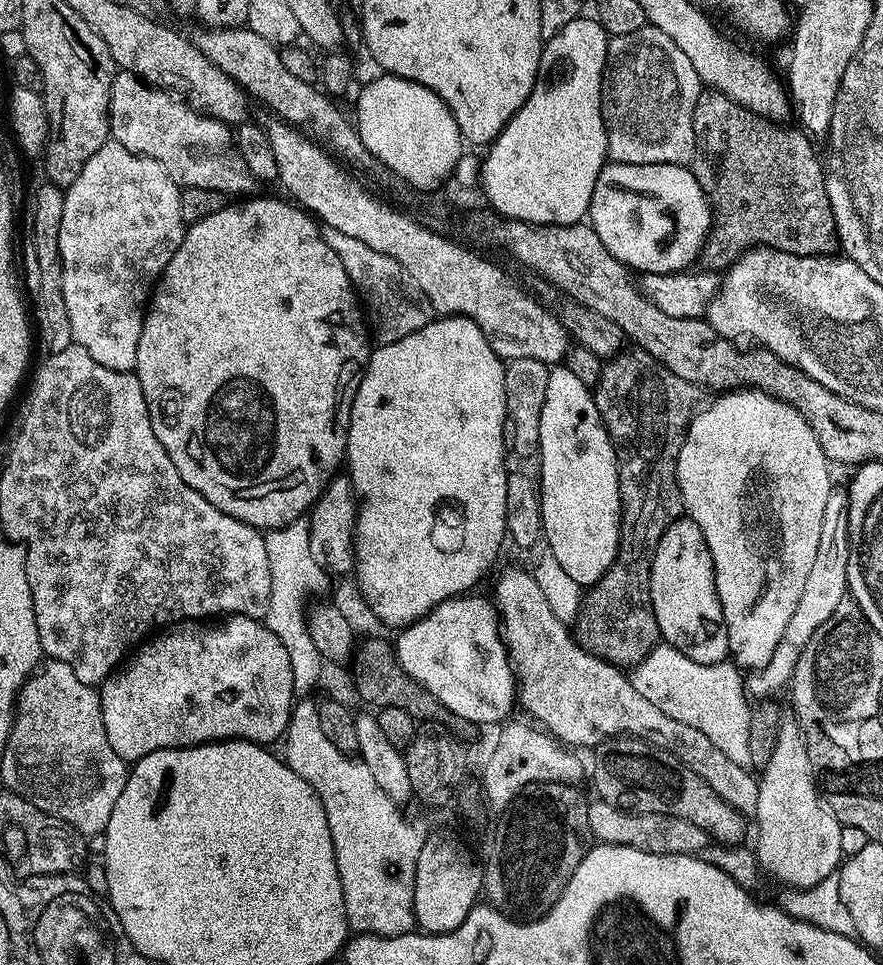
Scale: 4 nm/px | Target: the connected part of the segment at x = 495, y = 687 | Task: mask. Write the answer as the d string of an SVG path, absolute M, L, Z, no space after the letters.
M476 595L443 600L421 620L399 629L400 637L394 640L394 647L402 670L434 694L446 710L477 726L499 725L512 716L518 685L512 662L506 655L496 605L491 599L482 600Z

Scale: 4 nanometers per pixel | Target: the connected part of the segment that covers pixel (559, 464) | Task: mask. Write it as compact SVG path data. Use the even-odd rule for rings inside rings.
M556 366L549 371L545 401L542 402L541 408L541 436L538 453L540 476L538 475L538 487L540 490L540 517L544 527L542 540L545 545L548 543L547 551L554 558L558 558L558 563L562 566L562 570L566 570L566 574L570 574L570 578L574 578L574 582L578 582L582 586L591 586L597 584L604 577L606 570L610 570L611 564L615 562L616 549L620 546L620 523L618 522L620 483L618 482L618 470L616 469L616 451L612 448L613 440L608 436L608 431L604 429L603 424L600 423L595 395L593 395L588 386L582 384L577 375L573 374L565 366Z

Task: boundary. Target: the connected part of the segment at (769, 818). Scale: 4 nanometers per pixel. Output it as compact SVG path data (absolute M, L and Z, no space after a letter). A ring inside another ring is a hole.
M781 719L774 754L770 754L770 762L759 773L758 783L758 806L754 813L756 863L780 886L798 882L798 888L808 888L808 858L816 858L812 864L820 864L822 874L834 866L834 858L842 858L838 851L838 846L842 846L842 825L839 820L824 814L818 780L810 766L800 725L795 719Z

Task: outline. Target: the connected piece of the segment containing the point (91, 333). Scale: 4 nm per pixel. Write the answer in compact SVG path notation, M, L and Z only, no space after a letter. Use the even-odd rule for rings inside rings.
M111 138L102 146L102 150L98 150L98 154L94 154L94 158L90 158L90 162L86 162L86 166L82 166L82 174L78 174L78 178L74 178L74 182L67 185L65 192L68 193L64 196L64 205L58 209L60 225L54 247L60 258L60 285L62 294L66 298L66 310L70 314L70 330L73 341L88 351L94 360L104 360L104 365L110 370L131 372L135 369L138 354L138 346L134 346L136 332L142 334L146 309L149 307L156 281L166 270L170 258L174 258L174 250L178 250L186 231L182 218L180 189L180 185L174 182L174 178L170 178L166 166L162 166L162 162L154 162L154 158L134 154L130 150L126 150L126 146L122 146L117 140Z

